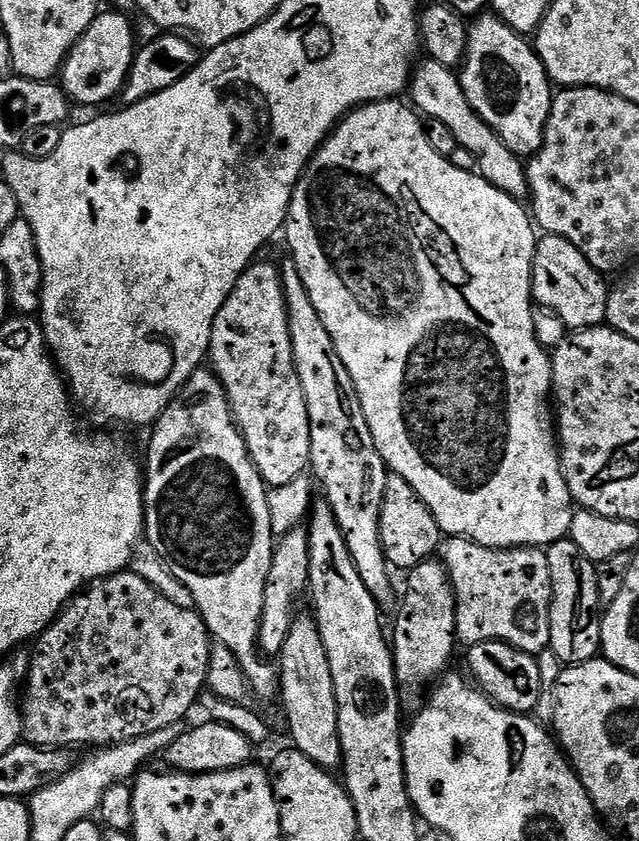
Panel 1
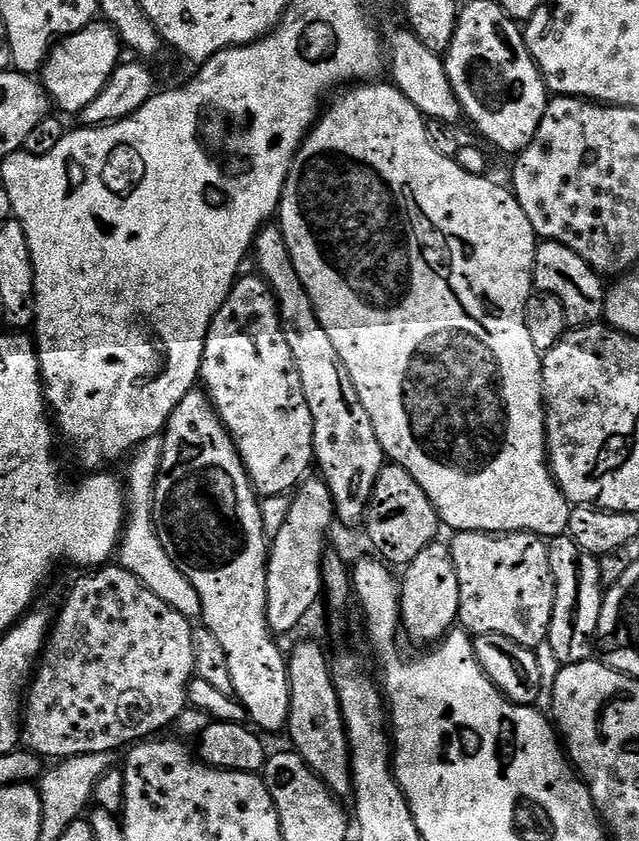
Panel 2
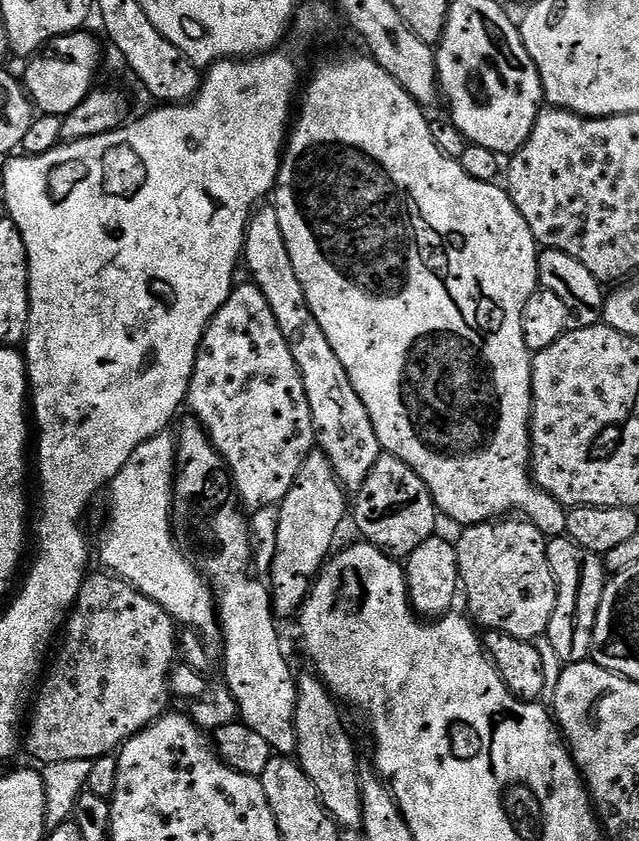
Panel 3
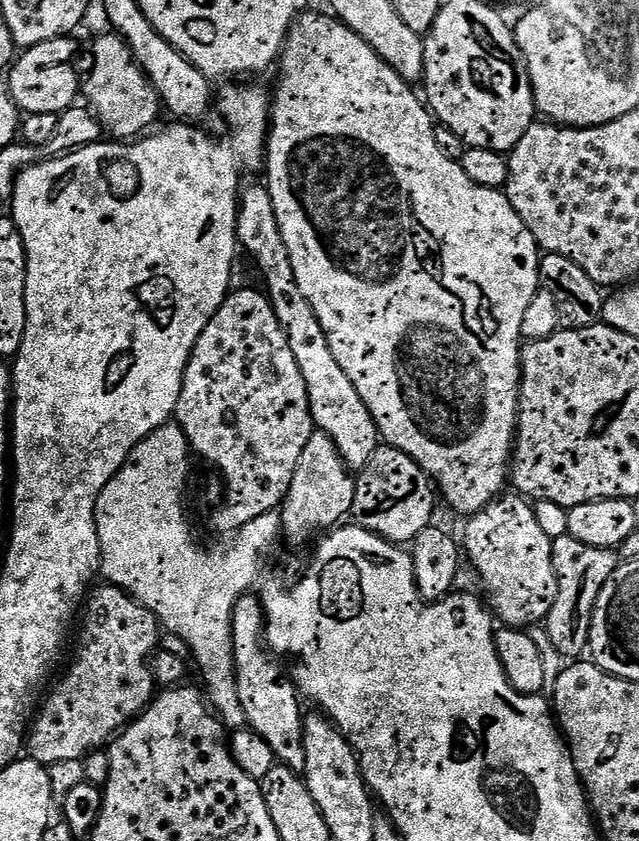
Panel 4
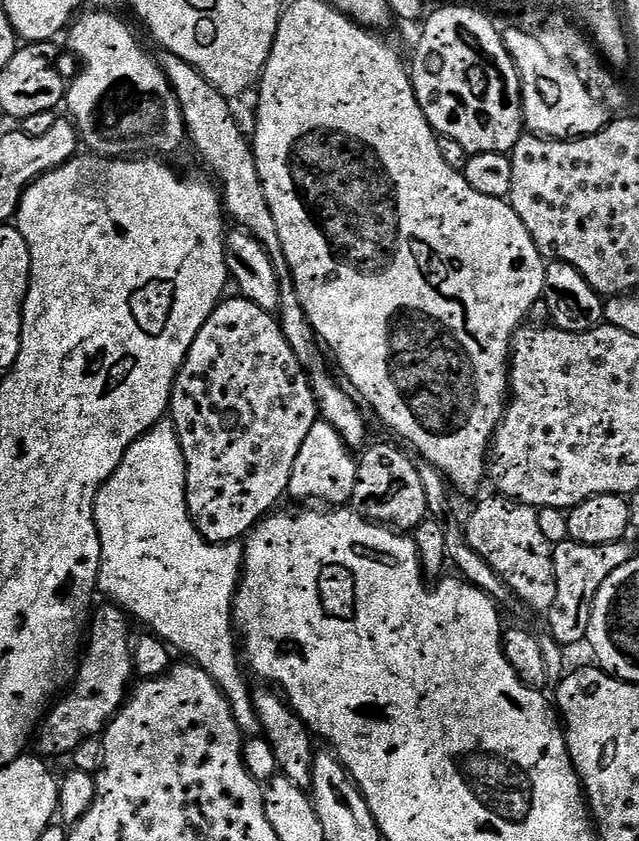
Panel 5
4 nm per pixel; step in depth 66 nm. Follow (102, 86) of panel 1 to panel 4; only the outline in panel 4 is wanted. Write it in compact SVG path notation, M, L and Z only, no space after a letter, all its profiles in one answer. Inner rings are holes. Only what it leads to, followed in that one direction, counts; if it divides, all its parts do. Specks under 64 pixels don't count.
M71 35L50 38L50 42L38 42L38 46L25 48L19 53L6 79L12 100L21 113L59 116L77 103L76 95L79 97L82 92L82 76L68 65L76 56L76 44L72 39Z

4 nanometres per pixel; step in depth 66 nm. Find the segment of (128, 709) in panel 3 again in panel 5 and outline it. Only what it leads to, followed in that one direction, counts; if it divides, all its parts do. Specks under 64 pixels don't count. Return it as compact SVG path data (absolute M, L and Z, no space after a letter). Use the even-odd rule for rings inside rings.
M104 602L98 608L90 616L86 647L76 669L76 679L72 681L66 695L55 701L38 729L39 751L45 757L67 757L82 741L99 737L108 723L120 713L130 695L130 685L134 680L134 635L128 625L130 617L123 608L112 602Z

